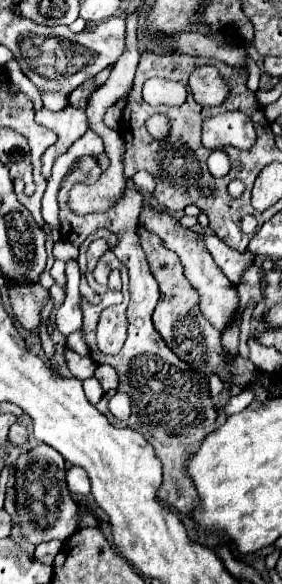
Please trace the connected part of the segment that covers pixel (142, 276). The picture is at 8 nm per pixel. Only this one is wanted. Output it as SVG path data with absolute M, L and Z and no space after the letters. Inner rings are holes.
M84 156L78 160L78 166L62 180L62 188L58 194L58 206L60 206L60 234L64 240L72 240L74 244L82 244L86 236L94 233L98 228L107 228L110 232L118 234L118 246L116 246L116 256L120 262L124 262L130 270L130 304L128 304L128 340L122 348L120 354L116 356L106 356L98 352L98 364L100 358L104 356L104 364L110 364L116 368L120 376L120 386L114 392L106 392L102 400L96 404L100 412L108 416L108 420L118 426L118 428L132 428L144 434L144 438L154 446L156 456L162 462L164 468L164 482L158 490L158 498L168 504L170 508L176 508L184 516L192 518L194 510L198 508L198 492L186 474L186 464L190 456L200 448L204 436L212 434L216 430L218 414L214 408L214 402L210 398L210 388L208 388L208 378L202 376L200 372L194 372L186 362L182 362L158 336L156 328L152 326L152 312L154 306L160 298L158 294L158 284L150 272L148 260L140 248L140 240L136 236L138 228L138 216L142 210L142 194L134 188L126 188L124 198L108 212L104 214L86 214L78 216L76 212L70 212L66 200L70 186L82 182L85 184L94 184L102 174L102 168L98 166L96 158ZM116 392L126 392L132 400L132 414L128 420L118 422L112 418L108 412L106 404Z

